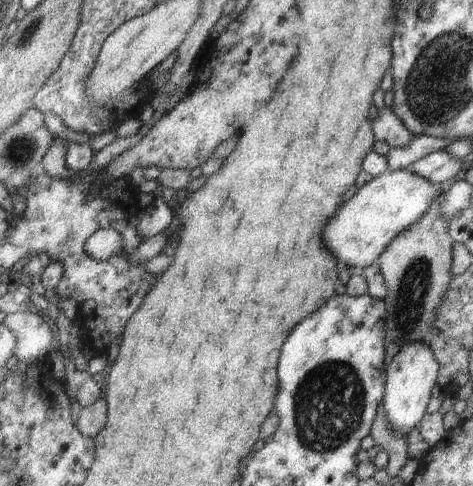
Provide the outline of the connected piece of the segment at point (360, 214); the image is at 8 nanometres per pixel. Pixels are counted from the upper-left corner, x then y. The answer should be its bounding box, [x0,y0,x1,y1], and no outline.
[327,169,441,272]

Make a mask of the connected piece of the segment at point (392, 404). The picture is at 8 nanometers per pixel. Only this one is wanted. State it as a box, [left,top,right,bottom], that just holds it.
[382,342,439,437]

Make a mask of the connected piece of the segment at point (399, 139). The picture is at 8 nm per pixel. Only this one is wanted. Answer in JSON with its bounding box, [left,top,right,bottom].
[373,107,417,149]

